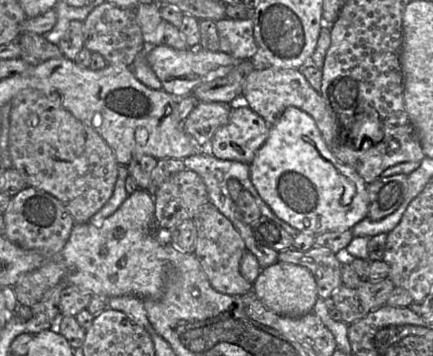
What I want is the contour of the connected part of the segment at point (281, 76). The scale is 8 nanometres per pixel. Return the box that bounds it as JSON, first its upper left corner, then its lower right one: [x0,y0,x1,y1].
[241,67,339,149]

